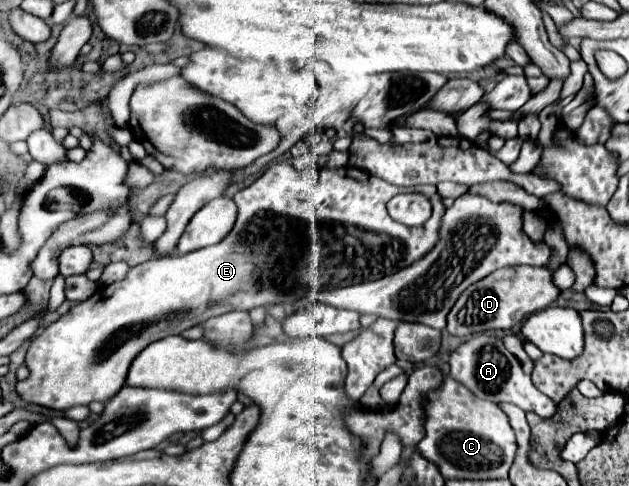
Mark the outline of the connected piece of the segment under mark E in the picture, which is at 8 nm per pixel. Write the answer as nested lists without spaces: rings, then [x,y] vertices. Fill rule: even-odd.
[[[290,161],[272,165],[250,187],[234,195],[234,203],[238,205],[238,219],[234,229],[220,243],[182,257],[170,255],[132,267],[126,279],[104,287],[102,293],[98,289],[90,299],[72,307],[66,315],[62,315],[56,323],[32,339],[26,353],[30,377],[16,383],[16,393],[26,403],[56,411],[66,411],[76,405],[90,405],[92,401],[106,403],[126,383],[132,359],[152,341],[168,335],[180,335],[182,331],[204,323],[214,315],[224,315],[236,309],[250,311],[270,303],[284,303],[288,307],[312,291],[376,281],[384,275],[392,275],[404,267],[410,267],[438,243],[440,219],[446,207],[434,185],[422,185],[420,193],[426,195],[434,207],[432,217],[420,227],[396,223],[388,215],[386,203],[404,191],[408,189],[384,183],[384,179],[376,179],[374,175],[368,175],[366,171],[350,165],[340,169],[310,167],[306,171],[296,171]]]

